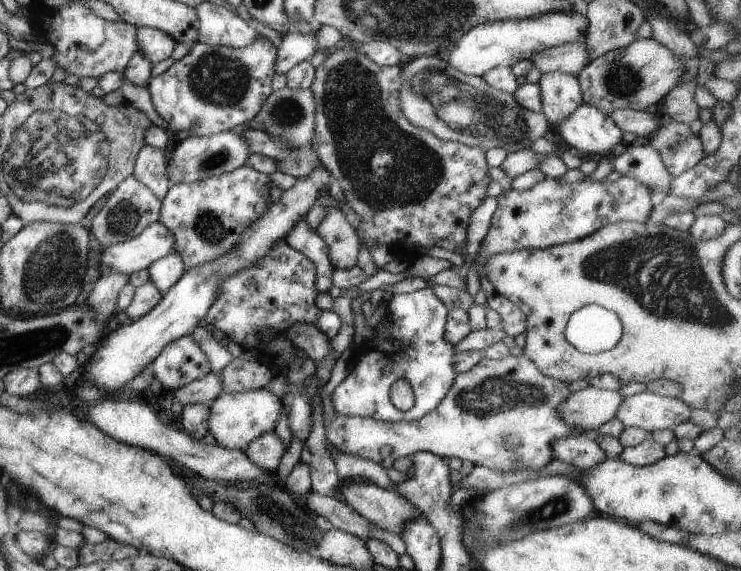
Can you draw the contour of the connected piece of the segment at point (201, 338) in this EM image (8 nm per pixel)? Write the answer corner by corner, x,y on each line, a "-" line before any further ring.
197,327
191,334
194,342
206,354
211,372
221,374
221,371
233,360
236,354
233,352
232,344
216,340
209,327

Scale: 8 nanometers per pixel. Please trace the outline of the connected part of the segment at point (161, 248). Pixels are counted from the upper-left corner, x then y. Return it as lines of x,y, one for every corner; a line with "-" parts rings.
159,221
152,222
134,238
106,247
103,252
102,271
130,275
144,270
173,251
174,244
174,236
164,224

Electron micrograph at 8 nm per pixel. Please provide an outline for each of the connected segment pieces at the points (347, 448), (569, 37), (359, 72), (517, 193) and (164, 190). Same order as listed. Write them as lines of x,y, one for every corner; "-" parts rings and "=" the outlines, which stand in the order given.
509,355
499,360
485,357
471,370
459,373
448,394
442,398
436,409
416,422
382,422
358,416
342,416
334,412
334,418
330,418
330,422
324,422
324,428
326,436
336,450
373,460
384,469
391,468
398,458
411,456
414,452
427,451
441,458
459,458
464,462
468,460
474,466
484,466
496,472
526,468
540,470
554,459
554,442
560,438
568,438
571,434
589,436
601,446
607,459
618,459
618,454
624,448
618,437
603,434
598,429
578,430
574,426
568,426
560,418
558,406
562,406
562,402
570,398
572,392
569,386
570,383
558,378
546,377
534,362
524,356
=
550,12
550,14
542,14
538,18
530,18
530,20
506,20
504,22
487,21
478,24
475,28
470,28
454,46
454,49
448,52
446,62
448,66
458,70
464,75
473,75
482,77
488,70
502,67
512,67
514,64
525,59
531,59
534,55
547,50
554,46
562,46
566,42
576,42
580,38
585,37
588,29
588,18
584,14
578,12
=
342,43
328,51
324,62
316,67
314,83
310,86
310,92
316,100
316,114
314,117
314,136
310,138
310,146
312,152
318,156
321,165
328,168
334,181
337,181
342,188
342,192
346,197
346,202
352,207
356,213
360,223
356,228
356,234
360,238
360,246
366,245
368,250
371,250
377,245
388,245
394,254
394,258
404,260
408,266
414,264
414,260
418,256
422,256
432,247
440,247
452,253
460,253
468,244
468,224
470,224
470,216
472,212
488,198
486,192
488,191
488,184
492,178
488,175
489,165
486,162
486,151
482,150
480,146
470,147
454,141
444,141
437,138
426,128
419,128
414,126
412,122
402,113
400,107
400,94
402,90
402,74
403,70
400,65
395,66
379,66
362,54
358,49
351,46
349,43
=
621,176
616,182
584,180
574,184
560,184
556,179
545,177
530,190
510,188
497,197
498,207
480,246
476,258
481,289
486,293
490,309
496,310
502,318
506,335
516,336
528,328
524,312
508,298
499,294
488,280
486,262
488,258
514,250
543,250
552,246
582,240
608,224
620,221
648,223
655,199
649,189
632,178
=
145,145
135,161
133,176
150,188
156,197
162,201
170,190
170,178
166,174
169,152
160,150
151,145

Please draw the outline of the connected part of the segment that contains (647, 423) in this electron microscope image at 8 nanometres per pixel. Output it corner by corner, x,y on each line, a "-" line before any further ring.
645,391
624,397
615,418
626,427
637,427
647,432
672,429
688,422
692,408
682,398
664,397

